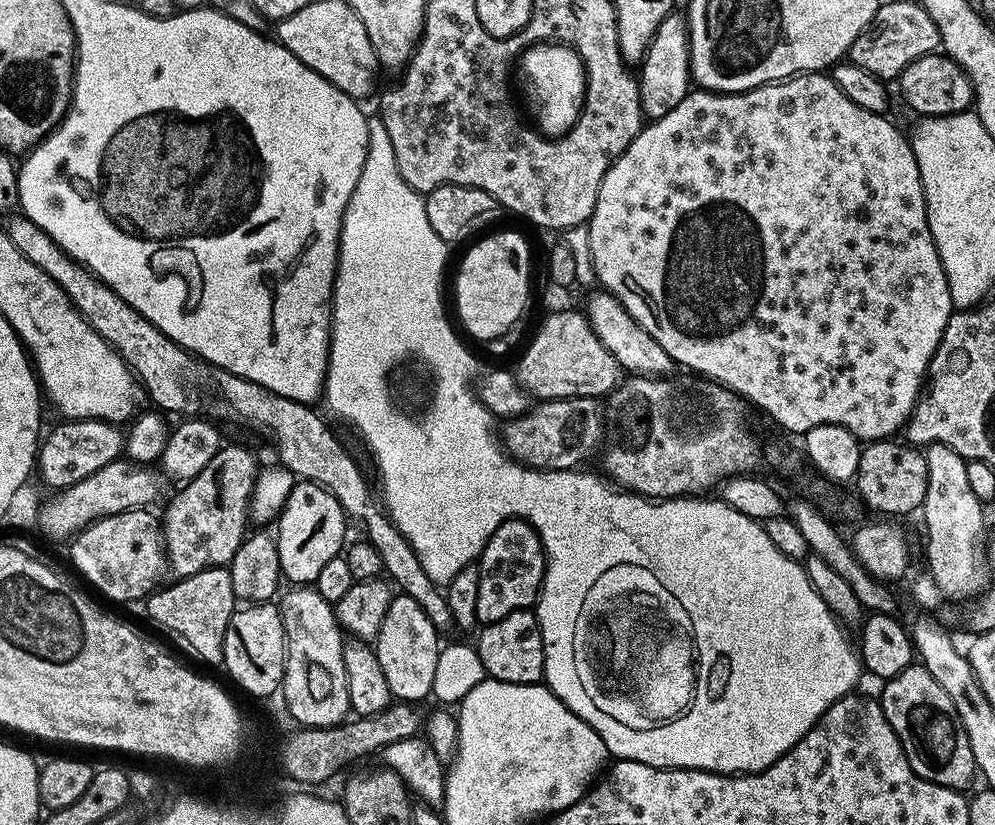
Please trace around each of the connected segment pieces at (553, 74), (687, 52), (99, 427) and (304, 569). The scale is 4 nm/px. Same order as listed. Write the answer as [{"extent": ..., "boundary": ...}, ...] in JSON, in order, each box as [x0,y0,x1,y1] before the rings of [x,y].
[{"extent":[523,44,587,139],"boundary":[[[538,44],[525,51],[523,64],[537,129],[549,139],[565,136],[577,124],[587,99],[587,72],[580,56],[564,44]]]},{"extent":[638,14,694,121],"boundary":[[[673,14],[668,17],[666,22],[662,22],[662,26],[650,46],[648,56],[644,59],[642,71],[638,76],[640,104],[649,121],[666,118],[666,114],[670,114],[670,110],[678,110],[678,106],[682,106],[682,102],[694,88],[692,47],[688,44],[688,25],[683,15]]]},{"extent":[38,420,126,490],"boundary":[[[69,420],[60,422],[52,433],[43,437],[38,453],[38,476],[55,490],[73,488],[86,478],[94,478],[98,470],[106,470],[126,452],[126,436],[115,424],[101,420]]]},{"extent":[275,483,350,586],"boundary":[[[297,483],[278,519],[280,533],[275,533],[280,570],[285,581],[292,586],[315,585],[330,562],[342,556],[350,521],[342,510],[338,498],[318,484]]]}]

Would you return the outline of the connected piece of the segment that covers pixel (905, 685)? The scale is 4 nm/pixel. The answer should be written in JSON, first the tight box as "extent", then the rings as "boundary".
{"extent":[883,666,978,793],"boundary":[[[923,666],[907,668],[901,676],[887,681],[883,688],[884,713],[902,742],[914,774],[931,784],[967,793],[968,787],[978,780],[978,769],[968,732],[962,726],[956,703],[950,694],[938,686]]]}

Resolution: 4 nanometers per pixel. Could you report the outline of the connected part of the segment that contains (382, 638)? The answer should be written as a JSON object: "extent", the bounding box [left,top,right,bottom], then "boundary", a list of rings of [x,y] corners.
{"extent":[374,594,442,706],"boundary":[[[400,594],[393,599],[374,647],[378,662],[382,662],[386,682],[390,682],[390,690],[397,701],[416,706],[419,700],[429,699],[433,695],[435,670],[438,669],[442,651],[440,640],[441,633],[437,632],[426,616],[426,611],[414,598]]]}

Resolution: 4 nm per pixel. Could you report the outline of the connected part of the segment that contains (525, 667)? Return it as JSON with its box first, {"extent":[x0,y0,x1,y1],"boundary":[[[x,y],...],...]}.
{"extent":[478,611,548,684],"boundary":[[[535,611],[515,612],[510,618],[502,618],[502,622],[487,625],[483,631],[479,633],[478,651],[481,666],[491,679],[507,684],[539,684],[545,679],[548,659]]]}

